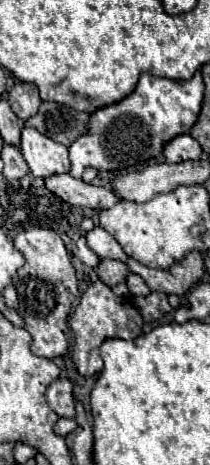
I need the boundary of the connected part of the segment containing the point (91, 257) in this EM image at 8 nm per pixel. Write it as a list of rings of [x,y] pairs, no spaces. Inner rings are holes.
[[[80,237],[78,239],[78,243],[76,243],[76,247],[78,247],[78,253],[76,253],[76,257],[84,263],[84,265],[88,265],[88,267],[96,267],[98,265],[98,255],[86,245],[86,239],[84,237]]]

